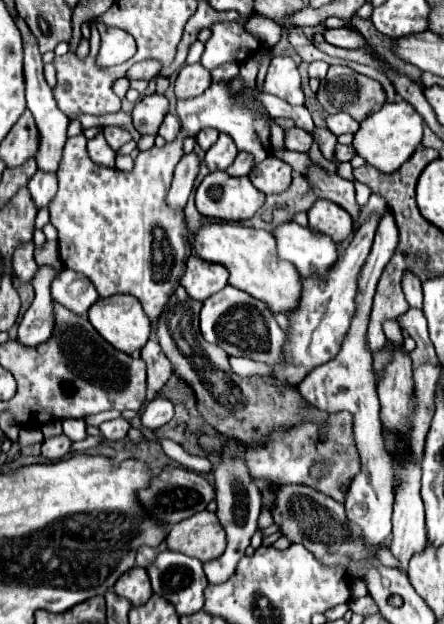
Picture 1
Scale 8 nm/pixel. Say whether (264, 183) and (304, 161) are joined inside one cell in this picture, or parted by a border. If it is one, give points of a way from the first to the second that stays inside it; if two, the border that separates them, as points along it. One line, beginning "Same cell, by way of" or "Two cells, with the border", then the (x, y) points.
Two cells, with the border (273, 152), (273, 155), (276, 156), (276, 158), (279, 158), (280, 160), (285, 160), (288, 164), (290, 164), (290, 166), (293, 168), (293, 171)

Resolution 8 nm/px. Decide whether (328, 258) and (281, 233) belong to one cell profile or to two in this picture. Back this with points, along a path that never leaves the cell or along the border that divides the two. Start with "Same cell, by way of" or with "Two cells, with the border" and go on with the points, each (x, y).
Same cell, by way of (306, 244)

